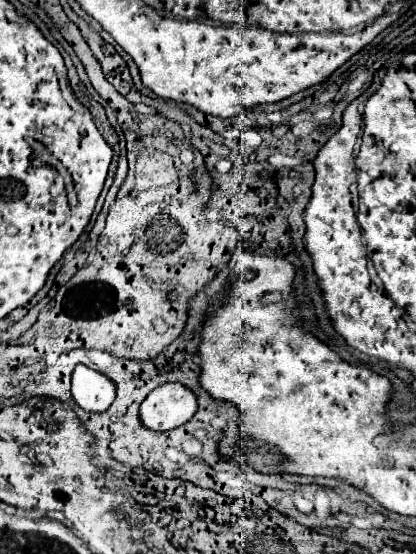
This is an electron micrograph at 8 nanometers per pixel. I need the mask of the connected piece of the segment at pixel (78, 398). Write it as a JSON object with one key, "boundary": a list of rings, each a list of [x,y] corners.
{"boundary":[[[76,365],[72,373],[74,403],[88,413],[104,413],[114,401],[114,383],[102,373]]]}

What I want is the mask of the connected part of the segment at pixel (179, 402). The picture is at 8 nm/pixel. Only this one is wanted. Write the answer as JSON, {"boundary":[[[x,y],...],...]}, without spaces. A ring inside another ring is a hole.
{"boundary":[[[164,383],[154,389],[140,405],[140,423],[150,431],[172,431],[196,413],[198,403],[190,389],[180,383]]]}

